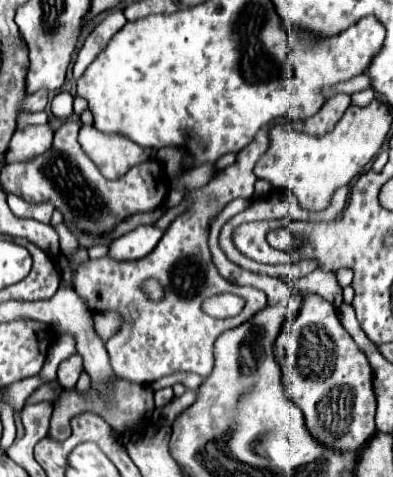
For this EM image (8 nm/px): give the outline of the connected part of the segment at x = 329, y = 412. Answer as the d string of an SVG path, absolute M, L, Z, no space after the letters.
M305 292L299 312L283 324L275 340L275 358L283 370L289 398L303 410L309 434L335 452L359 452L377 432L373 370L341 326L335 306L317 294Z

